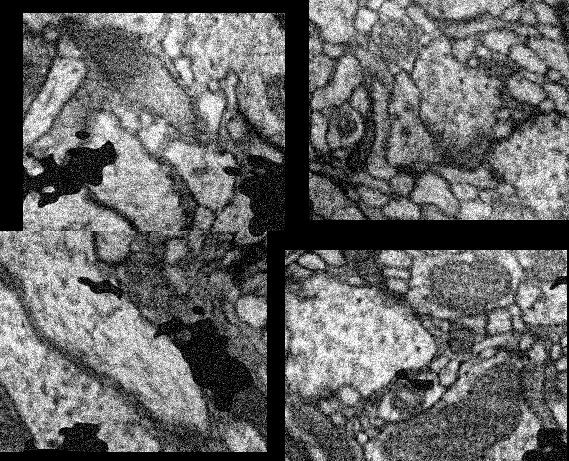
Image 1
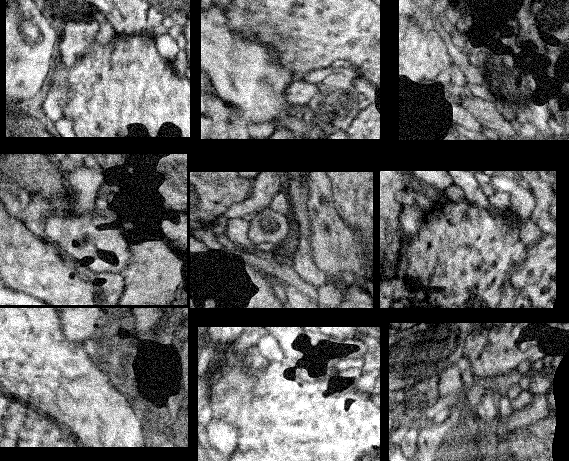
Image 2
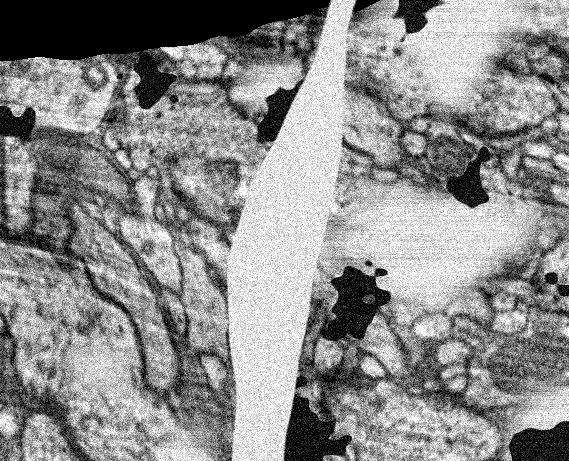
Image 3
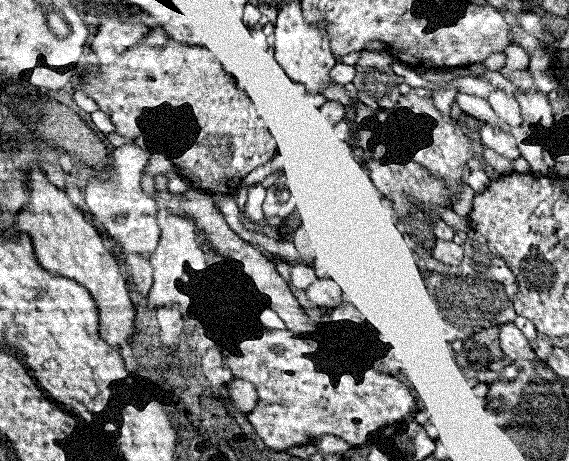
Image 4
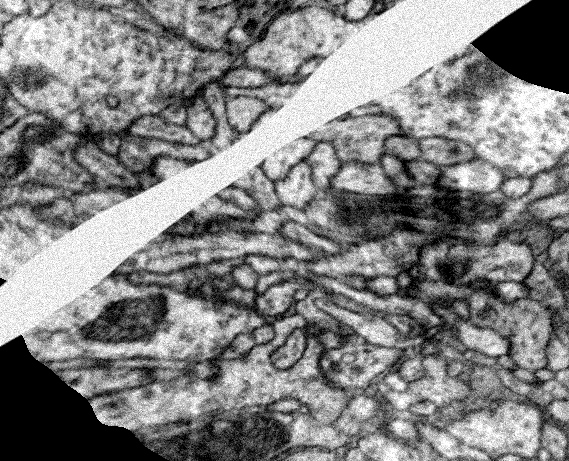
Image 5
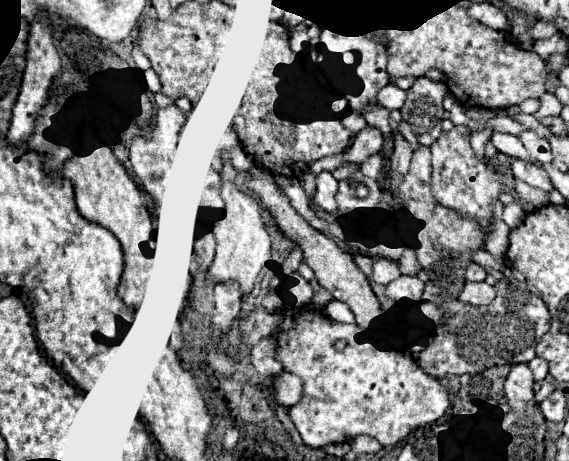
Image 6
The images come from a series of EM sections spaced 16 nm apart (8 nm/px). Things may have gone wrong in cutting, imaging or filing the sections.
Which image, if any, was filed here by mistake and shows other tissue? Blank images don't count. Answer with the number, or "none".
5

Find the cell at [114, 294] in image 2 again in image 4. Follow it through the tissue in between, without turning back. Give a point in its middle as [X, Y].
[140, 265]

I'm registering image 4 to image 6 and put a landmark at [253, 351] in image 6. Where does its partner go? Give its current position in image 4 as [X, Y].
[203, 363]

